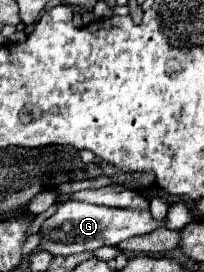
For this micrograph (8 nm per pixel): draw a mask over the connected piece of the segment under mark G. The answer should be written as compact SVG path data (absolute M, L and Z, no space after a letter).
M66 201L66 203L58 205L58 211L42 223L42 227L40 227L42 231L38 231L40 233L38 247L52 255L84 253L84 251L94 251L104 245L118 245L120 241L126 241L134 235L146 235L162 225L164 223L156 225L152 221L150 211L114 209L114 207L100 207L100 205L82 203L82 201Z

